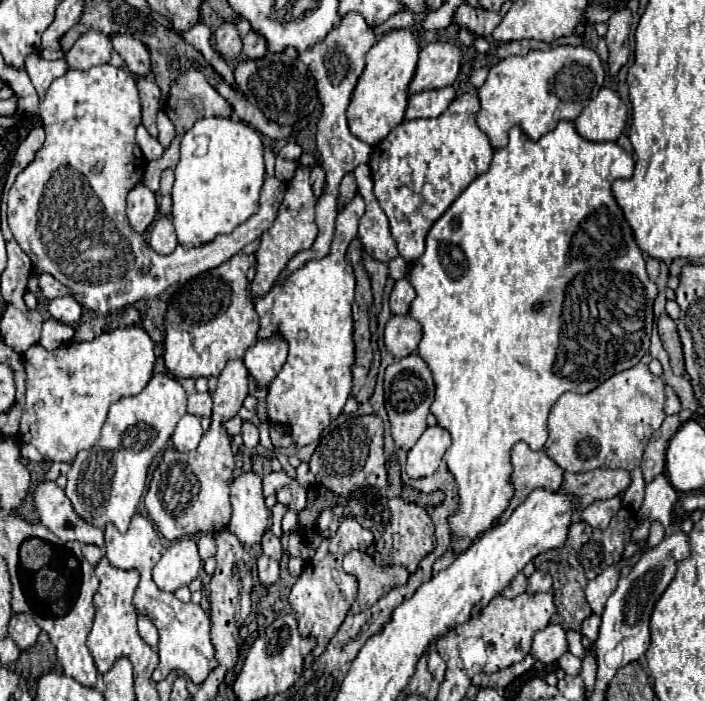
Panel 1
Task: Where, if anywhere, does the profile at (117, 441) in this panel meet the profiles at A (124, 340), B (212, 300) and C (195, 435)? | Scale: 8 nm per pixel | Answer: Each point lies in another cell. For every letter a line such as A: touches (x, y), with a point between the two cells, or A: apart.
A: touches (107, 415)
B: touches (170, 375)
C: touches (176, 424)

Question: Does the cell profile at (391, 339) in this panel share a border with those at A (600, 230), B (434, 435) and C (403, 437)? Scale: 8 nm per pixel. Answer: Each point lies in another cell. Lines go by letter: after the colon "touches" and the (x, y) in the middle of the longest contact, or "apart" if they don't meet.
A: touches (421, 328)
B: apart
C: touches (404, 356)

